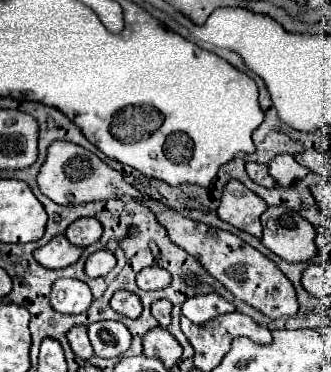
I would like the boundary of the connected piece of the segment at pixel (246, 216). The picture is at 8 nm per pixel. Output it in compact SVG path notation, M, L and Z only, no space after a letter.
M233 179L227 183L221 203L219 203L219 219L253 235L261 237L261 213L267 209L267 203L251 193L241 181Z

